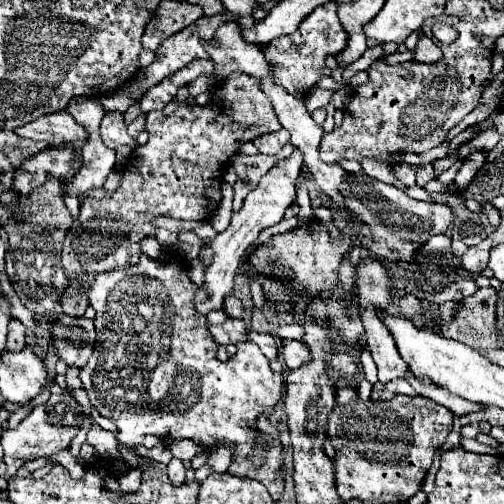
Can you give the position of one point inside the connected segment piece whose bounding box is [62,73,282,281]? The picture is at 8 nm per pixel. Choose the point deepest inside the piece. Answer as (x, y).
(178, 173)

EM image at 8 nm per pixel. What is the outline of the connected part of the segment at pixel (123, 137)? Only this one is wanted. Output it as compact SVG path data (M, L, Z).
M112 113L112 115L104 115L102 119L102 125L100 125L100 137L102 137L102 143L108 147L108 149L116 149L120 145L128 145L128 147L136 147L134 139L128 135L126 131L126 125L124 125L124 115L120 113Z

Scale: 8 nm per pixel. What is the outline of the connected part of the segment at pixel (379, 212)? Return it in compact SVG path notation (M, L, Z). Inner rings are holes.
M364 171L348 173L348 175L350 181L340 187L346 201L344 207L352 215L352 219L356 219L356 223L366 223L370 227L372 239L380 247L378 257L384 257L388 261L410 263L410 255L414 255L426 243L428 237L444 233L454 221L452 209L446 205L416 201L400 189L368 177Z

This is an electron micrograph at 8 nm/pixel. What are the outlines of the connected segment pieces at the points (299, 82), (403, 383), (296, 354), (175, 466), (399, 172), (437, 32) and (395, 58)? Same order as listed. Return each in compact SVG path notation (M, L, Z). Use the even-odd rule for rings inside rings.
M326 3L308 15L302 25L290 35L282 35L268 45L264 45L264 57L268 65L274 67L274 81L276 85L282 85L288 93L300 93L308 95L310 89L316 87L316 83L322 77L322 67L328 55L338 55L346 47L346 31L342 31L340 19L336 15L336 3Z
M400 379L400 381L390 381L390 385L382 385L382 383L376 383L374 389L382 389L382 391L388 391L388 393L394 393L394 395L408 395L408 397L418 397L420 393L414 391L414 387L406 381L406 379Z
M284 339L280 353L282 353L282 361L288 369L298 369L300 365L304 365L310 359L310 351L302 341Z
M172 459L170 465L168 465L168 477L170 477L170 483L172 485L182 485L186 481L186 471L184 471L184 465L180 459Z
M396 163L394 165L394 173L396 173L396 177L400 179L400 181L404 181L406 185L414 185L414 181L416 181L416 167L412 167L412 165L408 165L408 163Z
M434 23L432 25L432 33L440 43L452 43L458 39L458 29L450 27L446 23Z
M414 50L412 51L405 51L403 53L395 52L393 54L381 57L377 61L379 63L386 63L388 65L396 65L396 64L402 64L408 61L414 60Z

